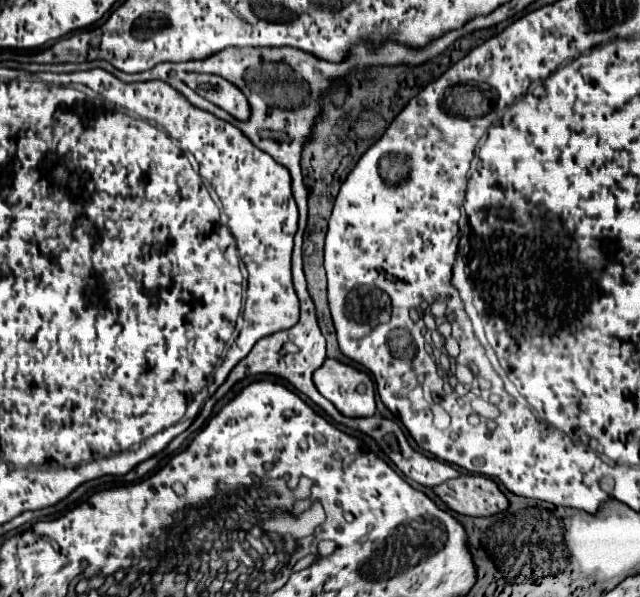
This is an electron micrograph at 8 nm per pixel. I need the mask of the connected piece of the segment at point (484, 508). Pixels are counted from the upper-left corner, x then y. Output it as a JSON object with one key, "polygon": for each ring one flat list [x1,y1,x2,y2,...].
{"polygon":[[462,474,436,486,434,492,452,512,464,516,494,516,508,508,506,496,486,476]]}

